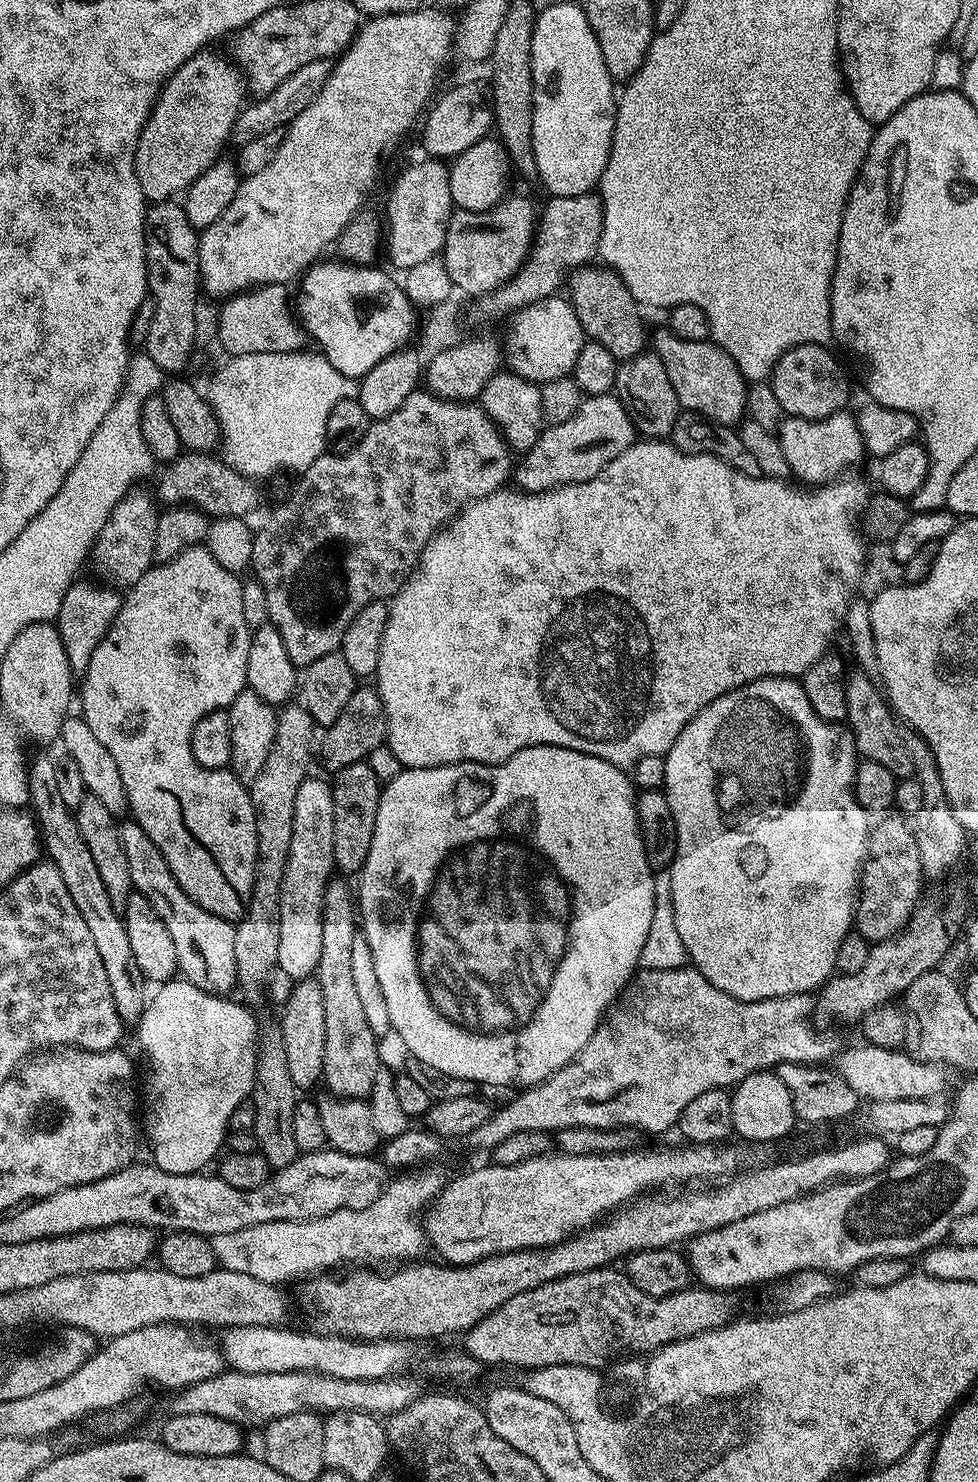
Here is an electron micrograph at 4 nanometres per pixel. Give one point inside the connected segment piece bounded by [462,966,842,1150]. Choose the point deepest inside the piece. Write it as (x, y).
(670, 1035)

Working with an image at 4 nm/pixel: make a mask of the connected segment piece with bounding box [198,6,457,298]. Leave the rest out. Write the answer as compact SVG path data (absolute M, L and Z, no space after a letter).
M425 6L416 9L415 12L387 12L385 16L371 17L357 31L356 37L352 39L346 51L335 61L326 86L322 86L322 94L318 94L318 98L314 98L314 102L310 102L310 106L306 106L306 110L302 110L302 114L298 114L298 118L294 118L284 132L282 146L274 154L270 166L266 166L266 170L258 170L258 174L247 177L241 183L238 194L234 194L234 202L230 202L230 206L226 206L226 214L222 214L222 218L218 218L218 222L214 222L199 233L200 282L207 295L209 292L212 296L229 298L235 296L236 293L247 292L249 289L257 288L263 284L288 284L292 282L292 279L295 281L297 277L307 272L313 264L325 255L323 252L331 244L333 247L339 241L340 235L346 230L346 226L365 207L364 199L367 198L368 191L371 190L372 183L375 182L376 175L380 172L384 151L394 147L415 124L417 127L422 113L429 107L430 101L433 99L432 91L436 88L436 79L439 78L440 71L447 66L448 59L453 59L454 56L456 25L457 21L451 11L439 6L433 6L433 8Z

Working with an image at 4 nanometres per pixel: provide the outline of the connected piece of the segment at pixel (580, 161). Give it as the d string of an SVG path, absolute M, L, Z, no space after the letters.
M552 4L539 9L532 39L532 77L534 78L534 130L532 145L538 162L539 183L549 188L552 196L573 196L593 191L606 170L614 138L618 92L611 74L602 62L602 46L590 30L583 7L576 4Z

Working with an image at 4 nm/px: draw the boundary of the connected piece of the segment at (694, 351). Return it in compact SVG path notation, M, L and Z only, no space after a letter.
M660 326L653 336L651 333L650 344L656 355L662 358L662 366L666 366L670 386L674 386L674 394L678 394L681 409L697 412L714 424L736 426L745 419L748 384L730 354L723 352L711 339L686 342L686 338L678 338L678 334L666 326Z

